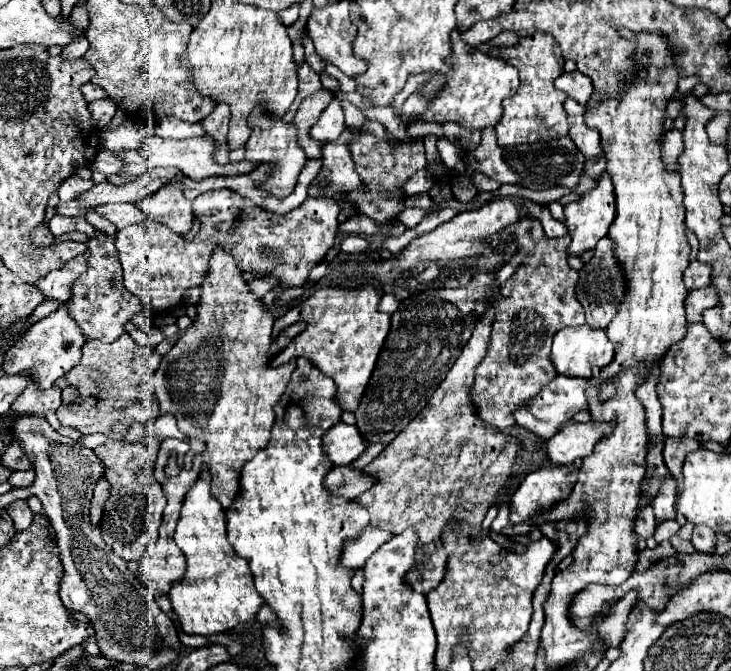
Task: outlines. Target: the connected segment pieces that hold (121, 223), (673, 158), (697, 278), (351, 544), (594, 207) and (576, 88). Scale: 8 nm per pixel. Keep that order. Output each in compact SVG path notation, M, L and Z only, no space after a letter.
M109 203L109 205L99 205L95 209L99 215L103 215L105 219L109 219L117 229L135 225L145 221L147 217L143 217L143 211L139 211L139 207L135 207L133 203Z
M673 129L673 131L667 131L661 139L661 159L665 163L667 169L675 167L677 163L677 157L683 153L683 135L681 131Z
M699 261L689 263L689 267L683 273L683 283L685 283L687 291L707 287L711 283L711 267L707 263L699 263Z
M369 523L369 527L363 527L363 531L359 531L359 535L355 539L349 539L343 545L339 563L347 569L361 569L363 563L375 553L375 549L379 549L391 537L393 537L393 533Z
M607 173L601 175L597 185L581 195L579 201L565 205L565 225L571 235L569 253L581 255L587 249L595 249L597 241L607 235L615 219L615 193Z
M573 71L573 73L563 73L557 81L555 81L555 87L563 93L567 93L571 99L575 99L577 103L585 105L593 93L593 85L591 85L591 79L579 71Z

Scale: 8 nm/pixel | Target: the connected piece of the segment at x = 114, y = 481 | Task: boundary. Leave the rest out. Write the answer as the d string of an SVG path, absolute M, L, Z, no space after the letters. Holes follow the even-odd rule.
M109 439L99 445L95 453L107 465L105 479L111 483L111 497L105 503L101 521L103 539L121 559L139 561L143 557L143 551L151 543L155 543L165 509L165 495L161 491L161 485L153 477L153 471L149 469L151 459L147 455L147 447L143 443L125 443ZM139 467L143 467L143 475L135 477Z

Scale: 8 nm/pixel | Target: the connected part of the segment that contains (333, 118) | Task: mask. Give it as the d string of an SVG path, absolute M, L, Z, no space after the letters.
M335 97L327 109L319 115L317 123L311 127L309 135L315 141L335 141L343 131L345 131L345 121L343 121L343 111L341 111L341 101Z

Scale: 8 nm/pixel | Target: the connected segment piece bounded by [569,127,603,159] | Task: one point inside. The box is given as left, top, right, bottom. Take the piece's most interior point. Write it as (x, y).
(588, 141)

